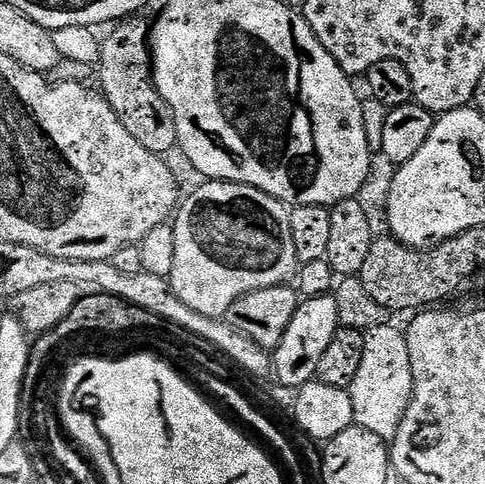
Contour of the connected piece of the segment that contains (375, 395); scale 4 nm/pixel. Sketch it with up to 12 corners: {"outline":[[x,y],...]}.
{"outline":[[392,324],[365,333],[353,420],[392,442],[413,401],[411,355]]}

